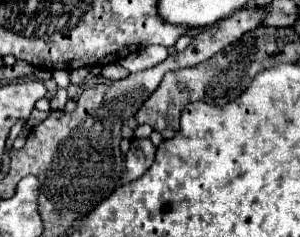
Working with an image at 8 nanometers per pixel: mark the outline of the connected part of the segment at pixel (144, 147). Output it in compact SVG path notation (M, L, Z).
M132 139L130 151L126 153L126 173L122 175L122 181L134 181L142 177L150 165L154 163L156 147L150 143L150 139Z

